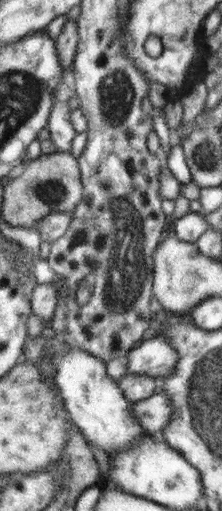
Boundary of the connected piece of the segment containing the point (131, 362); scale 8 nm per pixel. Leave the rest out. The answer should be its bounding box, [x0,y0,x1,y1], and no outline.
[126,338,178,379]

